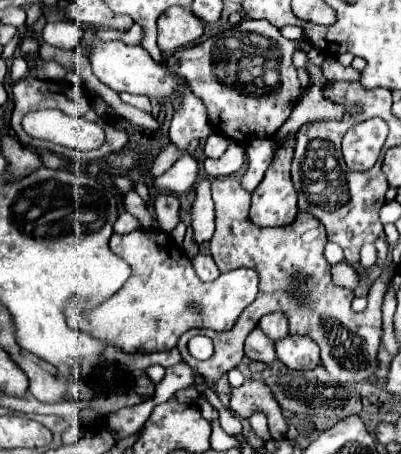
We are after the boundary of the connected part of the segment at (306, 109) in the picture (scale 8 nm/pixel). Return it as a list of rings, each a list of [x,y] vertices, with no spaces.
[[[307,62],[307,72],[311,78],[309,88],[303,90],[299,104],[293,108],[291,116],[279,128],[277,136],[285,136],[287,132],[297,132],[301,126],[313,124],[319,120],[341,120],[343,118],[343,106],[335,104],[323,96],[321,66]]]

